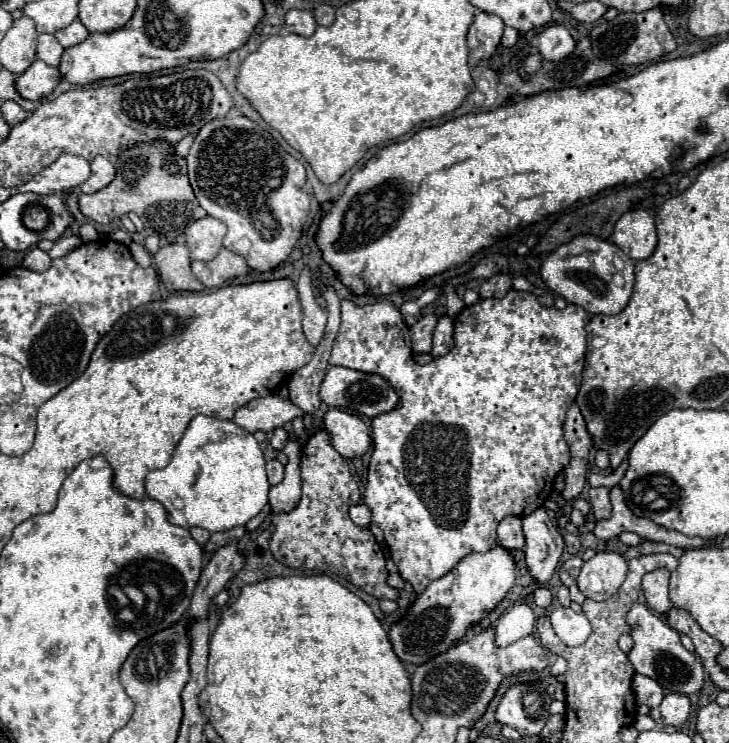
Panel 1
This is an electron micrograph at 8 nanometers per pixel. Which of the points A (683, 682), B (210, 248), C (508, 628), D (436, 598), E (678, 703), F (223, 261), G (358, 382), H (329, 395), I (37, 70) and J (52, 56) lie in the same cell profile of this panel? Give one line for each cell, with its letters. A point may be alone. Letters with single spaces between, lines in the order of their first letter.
A
B
C
D
E
F
G H
I
J

